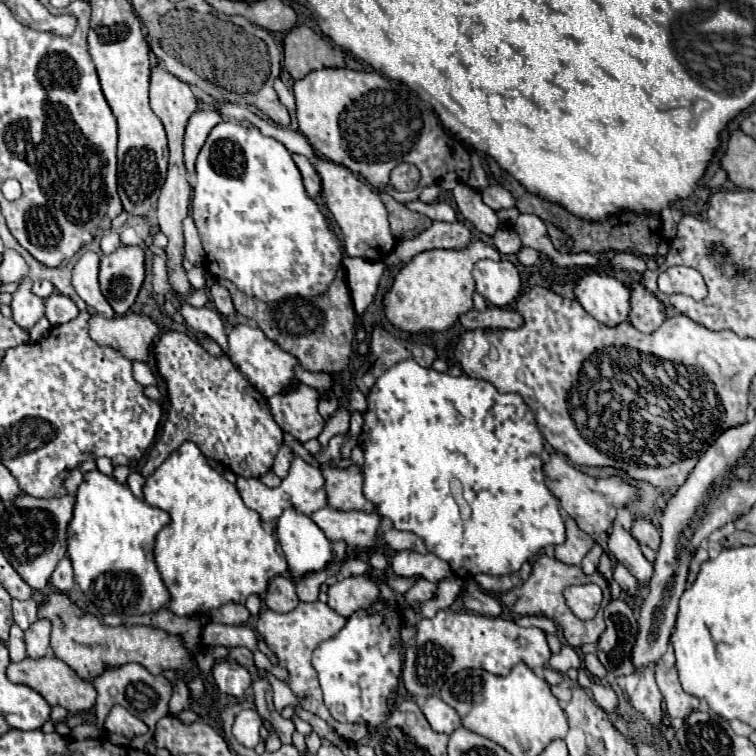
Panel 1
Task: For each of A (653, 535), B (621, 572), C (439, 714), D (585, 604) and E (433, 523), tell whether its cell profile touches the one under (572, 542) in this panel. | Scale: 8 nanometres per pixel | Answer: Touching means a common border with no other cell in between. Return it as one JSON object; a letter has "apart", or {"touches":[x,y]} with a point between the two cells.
{"A":"apart","B":"apart","C":"apart","D":"apart","E":{"touches":[564,533]}}

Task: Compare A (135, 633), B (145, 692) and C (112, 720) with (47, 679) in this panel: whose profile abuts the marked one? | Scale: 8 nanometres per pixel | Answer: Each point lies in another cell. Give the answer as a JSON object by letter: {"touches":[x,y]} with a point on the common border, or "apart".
{"A":{"touches":[70,668]},"B":{"touches":[96,693]},"C":"apart"}

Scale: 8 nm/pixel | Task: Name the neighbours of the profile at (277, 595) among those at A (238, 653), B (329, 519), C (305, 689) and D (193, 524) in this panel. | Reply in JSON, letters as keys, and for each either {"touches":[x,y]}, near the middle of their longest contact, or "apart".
{"A":"apart","B":"apart","C":{"touches":[280,612]},"D":{"touches":[267,585]}}

